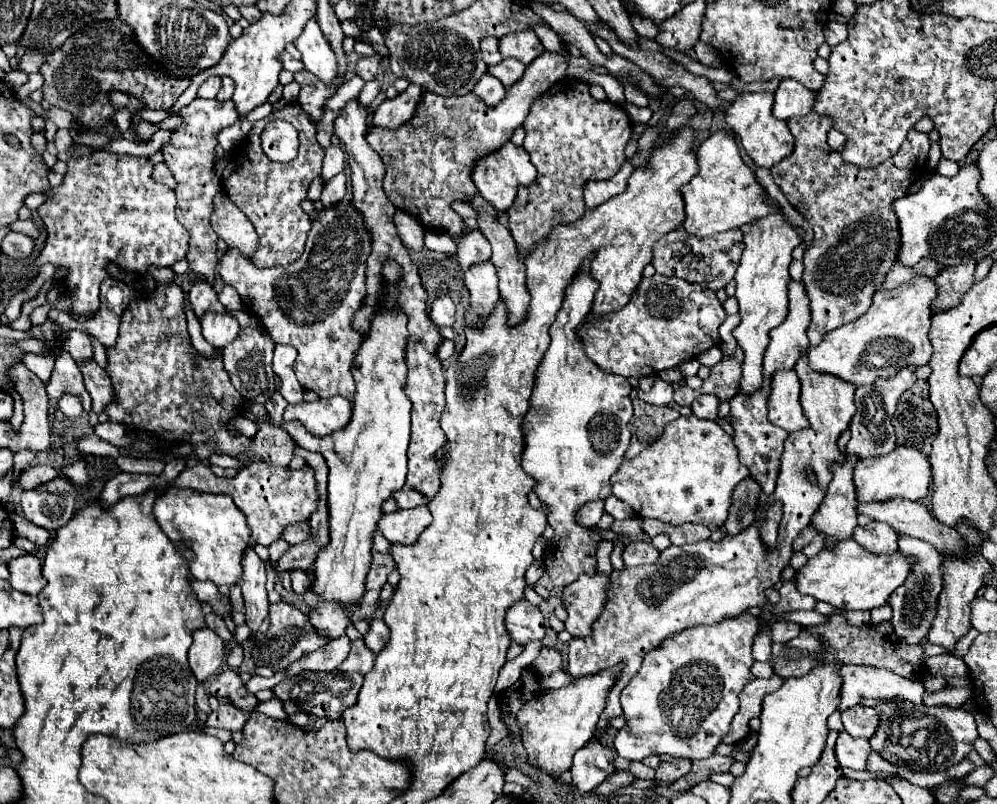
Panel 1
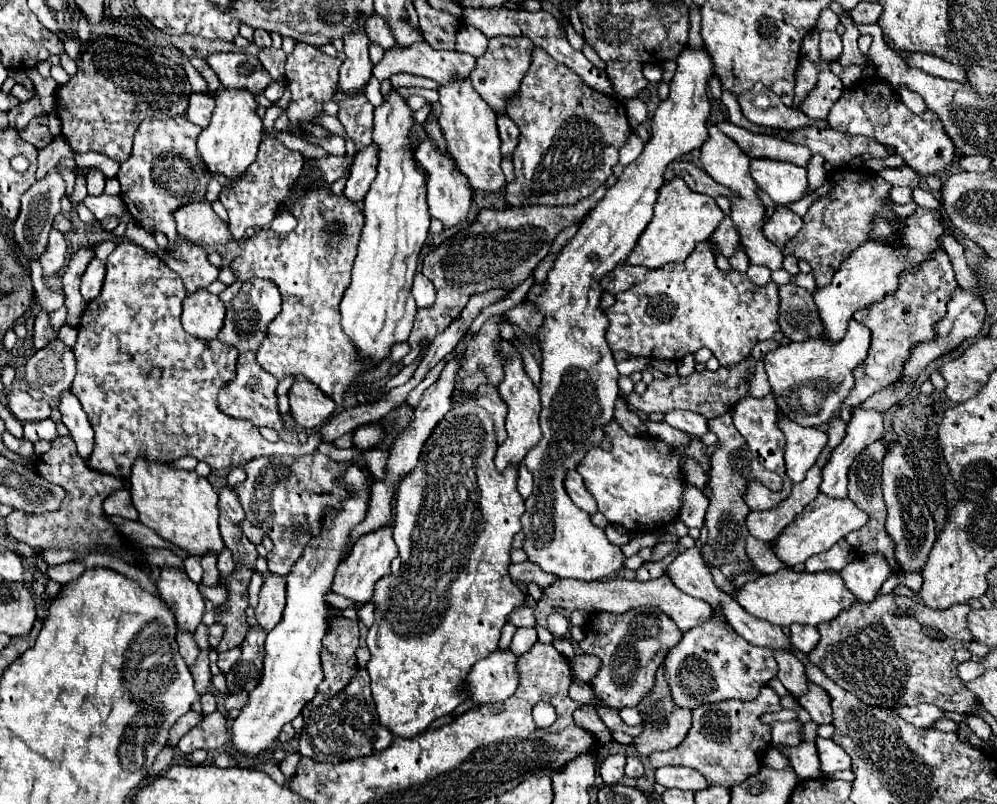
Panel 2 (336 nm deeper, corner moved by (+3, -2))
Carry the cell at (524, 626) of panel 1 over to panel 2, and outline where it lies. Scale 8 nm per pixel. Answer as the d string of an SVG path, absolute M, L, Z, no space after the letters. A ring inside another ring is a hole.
M497 648L485 660L479 660L467 676L467 690L481 704L513 696L517 690L517 656L511 648Z

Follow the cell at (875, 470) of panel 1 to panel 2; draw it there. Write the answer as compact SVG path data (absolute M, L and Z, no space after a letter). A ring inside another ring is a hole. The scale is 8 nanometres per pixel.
M819 494L811 504L803 508L803 512L783 530L783 534L775 540L775 554L789 566L793 568L795 564L805 562L809 556L825 552L829 546L833 546L837 540L845 538L849 532L863 528L869 522L869 514L861 512L857 504L849 498L845 500L833 500L831 496Z

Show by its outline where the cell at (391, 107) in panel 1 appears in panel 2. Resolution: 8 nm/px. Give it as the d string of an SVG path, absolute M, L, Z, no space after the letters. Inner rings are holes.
M369 144L369 148L363 148L361 152L355 154L353 166L351 166L351 176L347 180L345 186L345 196L359 202L365 198L369 184L375 178L375 170L377 170L377 146Z

